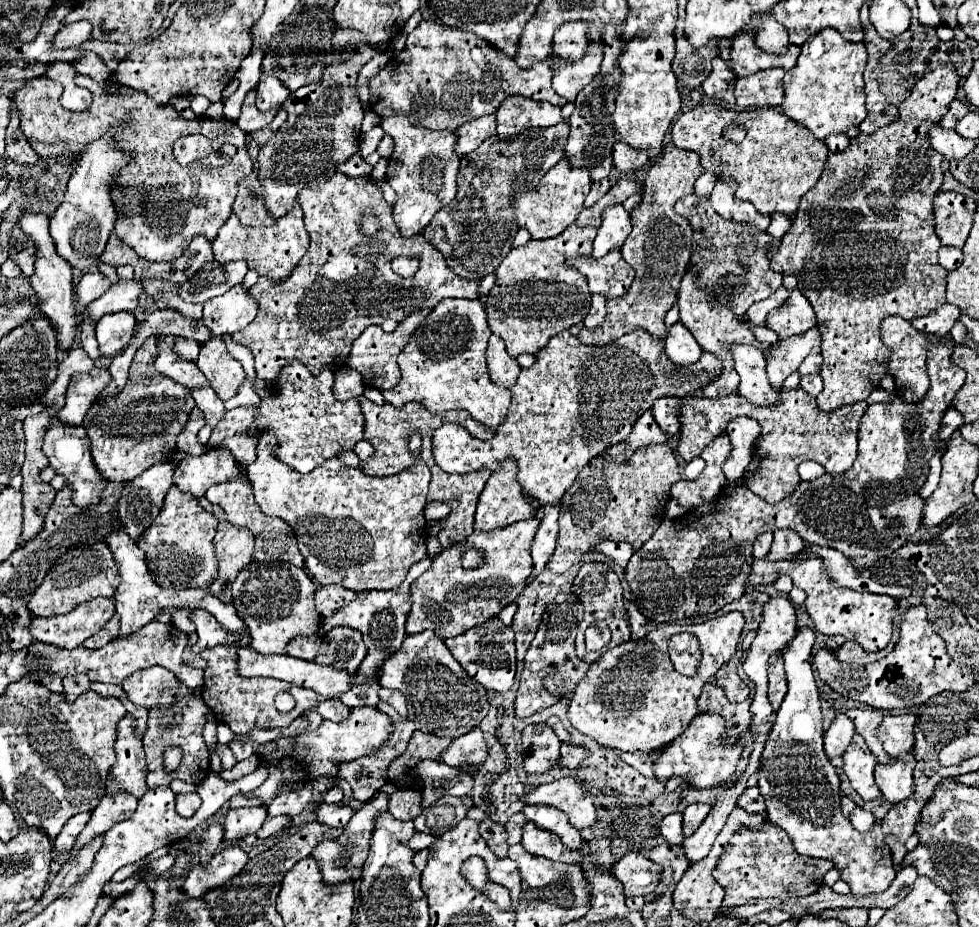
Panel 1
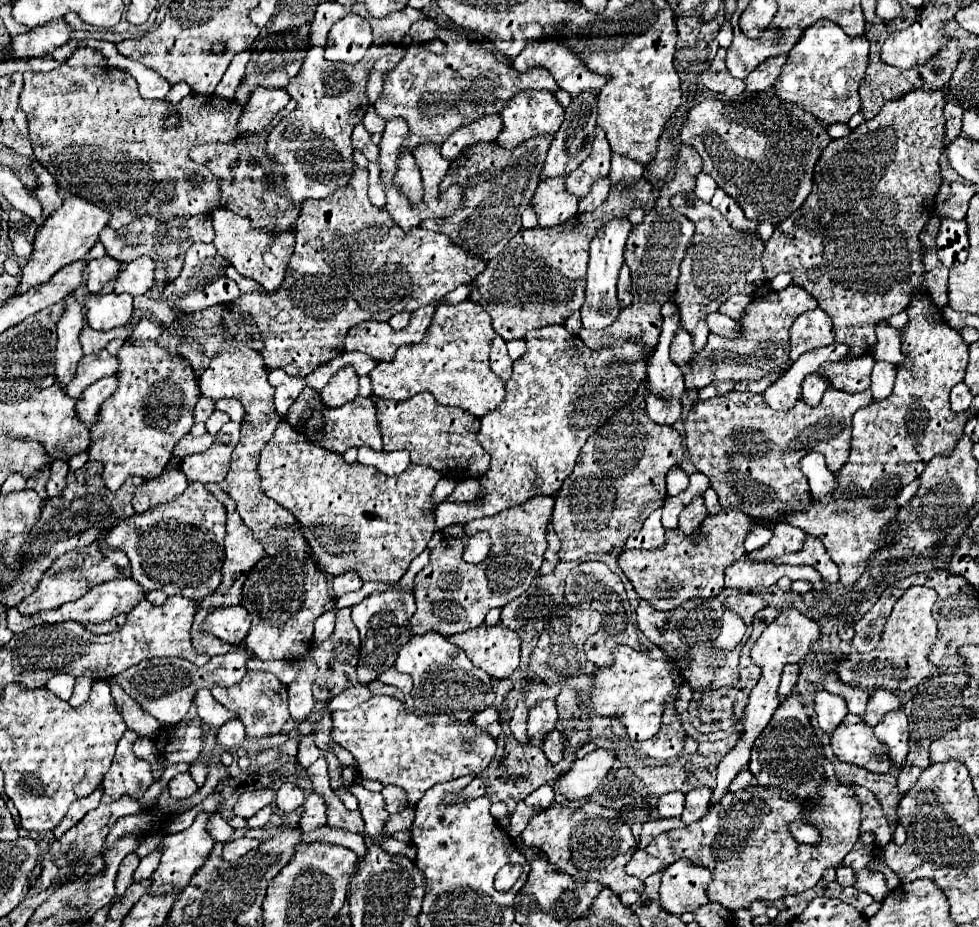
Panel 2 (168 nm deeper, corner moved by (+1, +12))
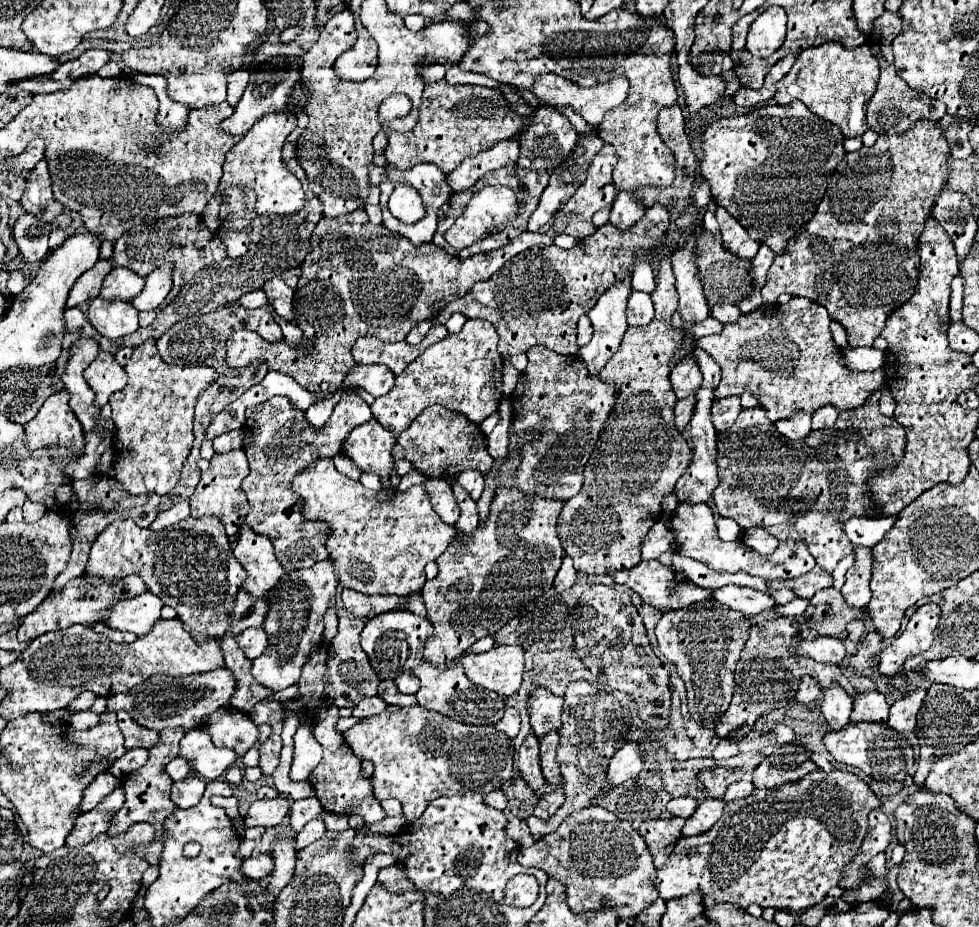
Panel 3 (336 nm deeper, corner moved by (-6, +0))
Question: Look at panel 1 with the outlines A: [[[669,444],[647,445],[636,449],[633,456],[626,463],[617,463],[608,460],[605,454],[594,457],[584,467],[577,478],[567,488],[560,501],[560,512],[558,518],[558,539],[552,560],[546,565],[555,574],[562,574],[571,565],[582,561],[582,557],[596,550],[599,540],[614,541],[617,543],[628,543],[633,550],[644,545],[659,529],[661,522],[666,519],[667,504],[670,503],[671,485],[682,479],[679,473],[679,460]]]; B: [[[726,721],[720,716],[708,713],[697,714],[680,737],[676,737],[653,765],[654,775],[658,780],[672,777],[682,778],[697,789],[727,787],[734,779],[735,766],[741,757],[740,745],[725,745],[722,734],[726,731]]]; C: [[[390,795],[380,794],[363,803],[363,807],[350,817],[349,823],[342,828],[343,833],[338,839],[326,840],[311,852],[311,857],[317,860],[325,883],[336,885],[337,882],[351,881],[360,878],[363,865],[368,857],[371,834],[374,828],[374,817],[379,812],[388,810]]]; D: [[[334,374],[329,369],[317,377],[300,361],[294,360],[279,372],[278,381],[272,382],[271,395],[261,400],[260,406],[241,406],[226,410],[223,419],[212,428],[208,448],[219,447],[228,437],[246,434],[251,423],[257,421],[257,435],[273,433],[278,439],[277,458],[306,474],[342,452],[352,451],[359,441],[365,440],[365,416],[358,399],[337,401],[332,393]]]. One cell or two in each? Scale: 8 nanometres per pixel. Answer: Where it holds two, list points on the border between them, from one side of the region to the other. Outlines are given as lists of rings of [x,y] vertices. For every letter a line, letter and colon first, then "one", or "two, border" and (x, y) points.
A: one
B: one
C: one
D: one

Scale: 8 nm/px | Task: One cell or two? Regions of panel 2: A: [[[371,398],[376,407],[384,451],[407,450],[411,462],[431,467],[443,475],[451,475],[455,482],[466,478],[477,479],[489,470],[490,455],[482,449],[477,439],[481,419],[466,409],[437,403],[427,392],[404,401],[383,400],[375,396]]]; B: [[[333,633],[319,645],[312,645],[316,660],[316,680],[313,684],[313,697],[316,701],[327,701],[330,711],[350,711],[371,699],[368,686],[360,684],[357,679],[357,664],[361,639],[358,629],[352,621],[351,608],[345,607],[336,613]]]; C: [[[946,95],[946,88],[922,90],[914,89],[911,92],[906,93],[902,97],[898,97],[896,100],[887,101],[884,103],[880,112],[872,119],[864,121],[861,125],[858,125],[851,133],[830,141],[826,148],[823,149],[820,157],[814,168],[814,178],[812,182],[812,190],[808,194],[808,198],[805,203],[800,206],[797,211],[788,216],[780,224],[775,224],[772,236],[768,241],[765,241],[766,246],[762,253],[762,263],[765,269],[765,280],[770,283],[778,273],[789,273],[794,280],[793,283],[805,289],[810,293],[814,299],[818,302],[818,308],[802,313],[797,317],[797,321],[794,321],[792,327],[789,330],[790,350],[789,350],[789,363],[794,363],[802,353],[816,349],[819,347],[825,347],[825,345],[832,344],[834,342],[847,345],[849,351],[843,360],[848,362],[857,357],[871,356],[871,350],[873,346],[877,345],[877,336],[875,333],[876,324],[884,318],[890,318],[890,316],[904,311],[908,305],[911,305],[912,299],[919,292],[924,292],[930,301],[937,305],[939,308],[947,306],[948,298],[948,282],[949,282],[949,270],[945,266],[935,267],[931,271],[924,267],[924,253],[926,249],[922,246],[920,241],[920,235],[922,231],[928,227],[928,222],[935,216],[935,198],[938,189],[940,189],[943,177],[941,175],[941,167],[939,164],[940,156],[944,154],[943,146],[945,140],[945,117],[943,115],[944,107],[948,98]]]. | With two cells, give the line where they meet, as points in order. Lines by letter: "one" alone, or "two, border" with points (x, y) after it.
A: one
B: two, border (358, 682), (345, 688), (327, 701)
C: two, border (818, 308), (831, 320), (835, 341)

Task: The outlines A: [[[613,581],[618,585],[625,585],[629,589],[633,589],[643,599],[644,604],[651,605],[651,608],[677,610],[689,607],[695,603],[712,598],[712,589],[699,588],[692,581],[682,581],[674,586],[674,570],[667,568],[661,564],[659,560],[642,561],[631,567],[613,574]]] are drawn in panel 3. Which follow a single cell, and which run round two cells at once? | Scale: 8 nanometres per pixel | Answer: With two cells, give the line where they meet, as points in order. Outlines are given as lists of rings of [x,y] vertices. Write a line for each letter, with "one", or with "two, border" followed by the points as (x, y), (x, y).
A: one

